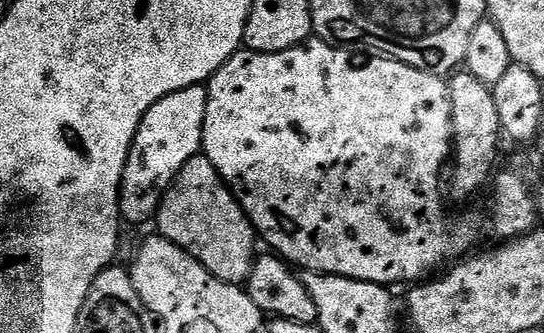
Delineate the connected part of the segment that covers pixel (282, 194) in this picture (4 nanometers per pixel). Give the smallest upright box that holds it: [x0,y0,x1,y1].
[203,39,476,287]

